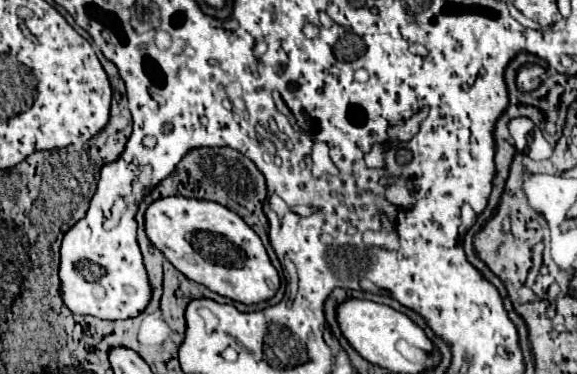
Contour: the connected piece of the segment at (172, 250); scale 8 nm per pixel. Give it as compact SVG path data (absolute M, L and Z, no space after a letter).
M160 197L146 207L144 231L180 273L232 301L260 303L270 299L280 285L278 271L272 267L260 237L234 211L216 201Z

